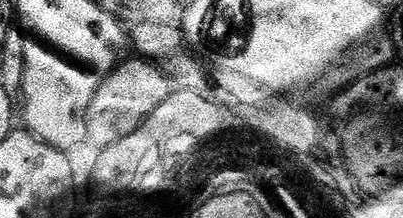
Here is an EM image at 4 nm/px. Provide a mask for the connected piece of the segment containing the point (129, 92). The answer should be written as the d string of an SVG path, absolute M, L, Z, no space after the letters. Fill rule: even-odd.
M126 58L119 63L102 81L90 104L88 128L92 133L92 140L94 136L98 146L115 144L120 142L120 138L128 138L128 134L135 132L148 118L148 114L152 114L152 110L156 110L156 106L160 106L160 102L164 102L164 98L171 94L170 79L158 65L141 58L133 59Z

